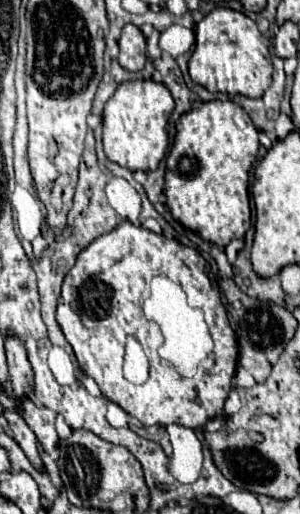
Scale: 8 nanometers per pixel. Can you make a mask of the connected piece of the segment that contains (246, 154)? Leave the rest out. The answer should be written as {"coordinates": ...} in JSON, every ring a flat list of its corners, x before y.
{"coordinates":[[208,101,188,111,176,123,176,137,166,159,166,205,176,221,198,233,204,241,226,247,234,237,244,237,250,229,248,179,250,167,258,155,258,129,250,115,234,101]]}

